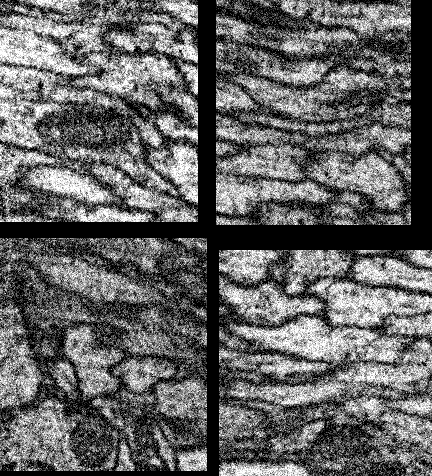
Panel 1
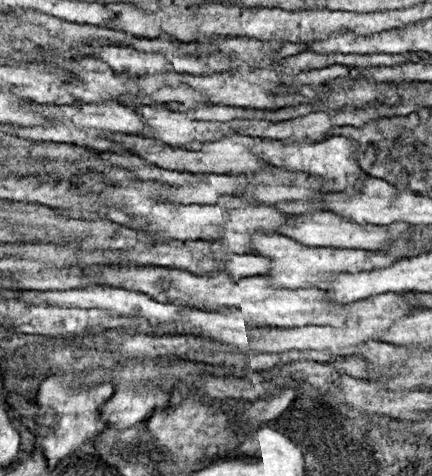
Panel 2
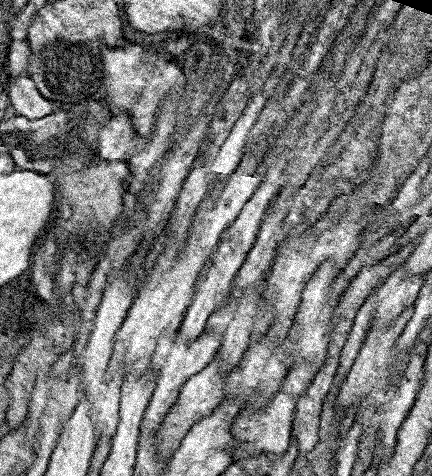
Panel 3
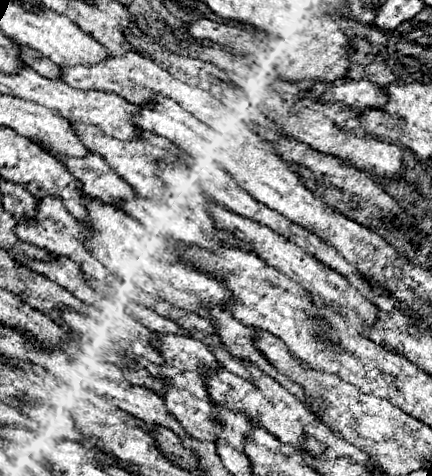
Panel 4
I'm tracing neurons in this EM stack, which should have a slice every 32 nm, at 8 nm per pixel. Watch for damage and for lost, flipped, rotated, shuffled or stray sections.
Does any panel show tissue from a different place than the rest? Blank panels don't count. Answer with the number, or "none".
none

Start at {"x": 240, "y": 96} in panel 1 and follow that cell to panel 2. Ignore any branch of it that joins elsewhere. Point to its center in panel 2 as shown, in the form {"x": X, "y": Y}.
{"x": 179, "y": 129}

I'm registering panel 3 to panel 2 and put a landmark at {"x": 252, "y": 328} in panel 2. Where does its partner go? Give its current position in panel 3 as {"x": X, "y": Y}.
{"x": 131, "y": 303}

